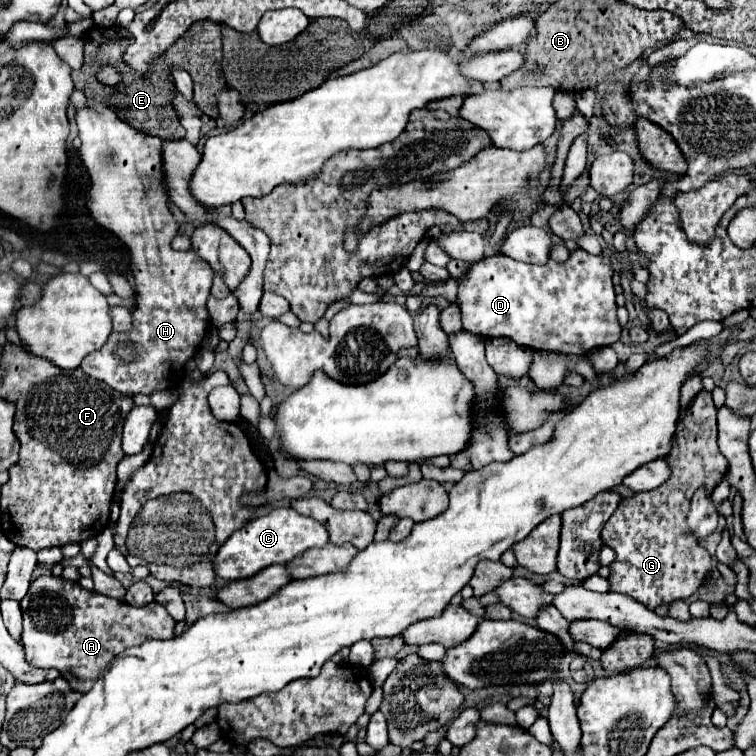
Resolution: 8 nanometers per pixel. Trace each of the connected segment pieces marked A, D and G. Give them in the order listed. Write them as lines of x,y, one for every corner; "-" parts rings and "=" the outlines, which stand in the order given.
53,575
37,577
23,597
23,647
33,667
59,669
75,691
87,693
109,661
127,647
141,645
147,639
171,639
175,621
159,603
133,607
99,593
83,589
75,581
=
583,249
571,251
569,259
557,263
549,259
545,265
527,265
503,255
491,255
471,263
469,271
457,279
457,307
461,311
463,329
481,337
507,337
521,347
543,349
563,355
587,355
595,347
609,347
619,341
621,325
617,321
617,303
613,287
611,259
591,255
=
701,391
687,409
685,419
677,423
673,449
665,459
673,471
671,479
649,493
623,499
601,533
605,545
617,553
609,575
611,591
625,593
647,609
689,599
713,565
711,555
699,547
699,541
687,535
687,513
693,493
699,487
713,491
729,467
717,447
717,409
709,391

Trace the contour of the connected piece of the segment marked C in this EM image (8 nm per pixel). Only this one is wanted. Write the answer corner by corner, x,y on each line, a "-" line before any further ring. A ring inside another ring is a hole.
277,507
271,513
251,519
245,523
241,529
237,529
217,551
213,559
213,571
217,577
225,581
235,581
235,579
245,579
261,569
275,565
275,563
287,563
295,555
301,555
303,551
311,547
321,547
329,541
327,529
317,523
311,517
299,515
291,507

